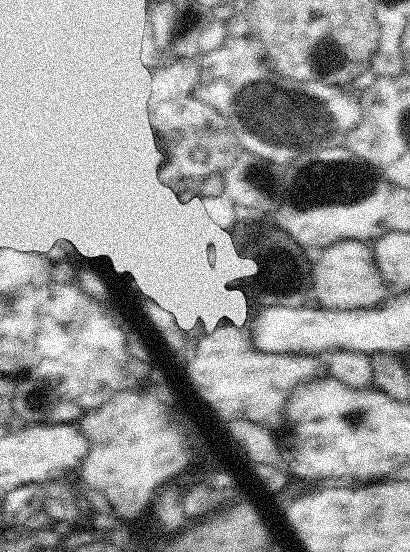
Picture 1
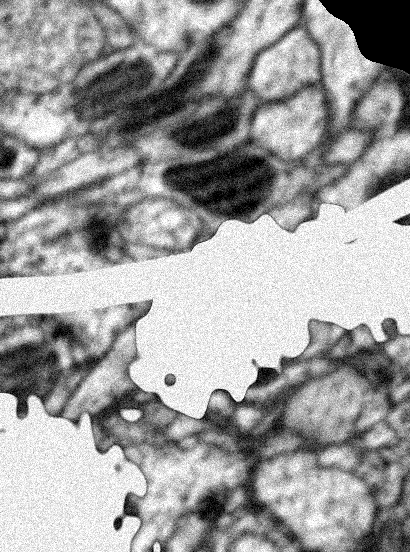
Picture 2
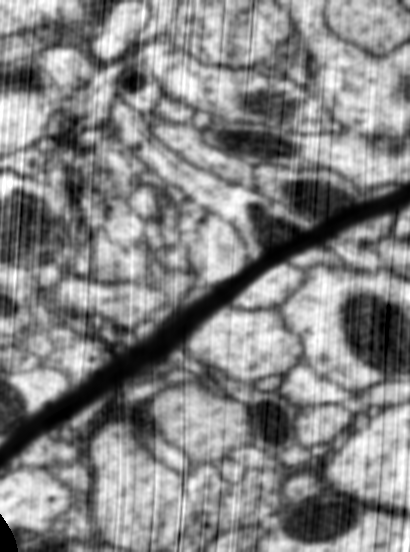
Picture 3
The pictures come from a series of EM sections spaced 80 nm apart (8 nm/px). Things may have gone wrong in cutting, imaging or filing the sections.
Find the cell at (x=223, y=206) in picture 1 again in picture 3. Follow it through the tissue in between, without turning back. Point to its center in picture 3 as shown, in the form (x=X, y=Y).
(x=216, y=253)

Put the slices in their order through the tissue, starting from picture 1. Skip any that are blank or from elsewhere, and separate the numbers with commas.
1, 2, 3

